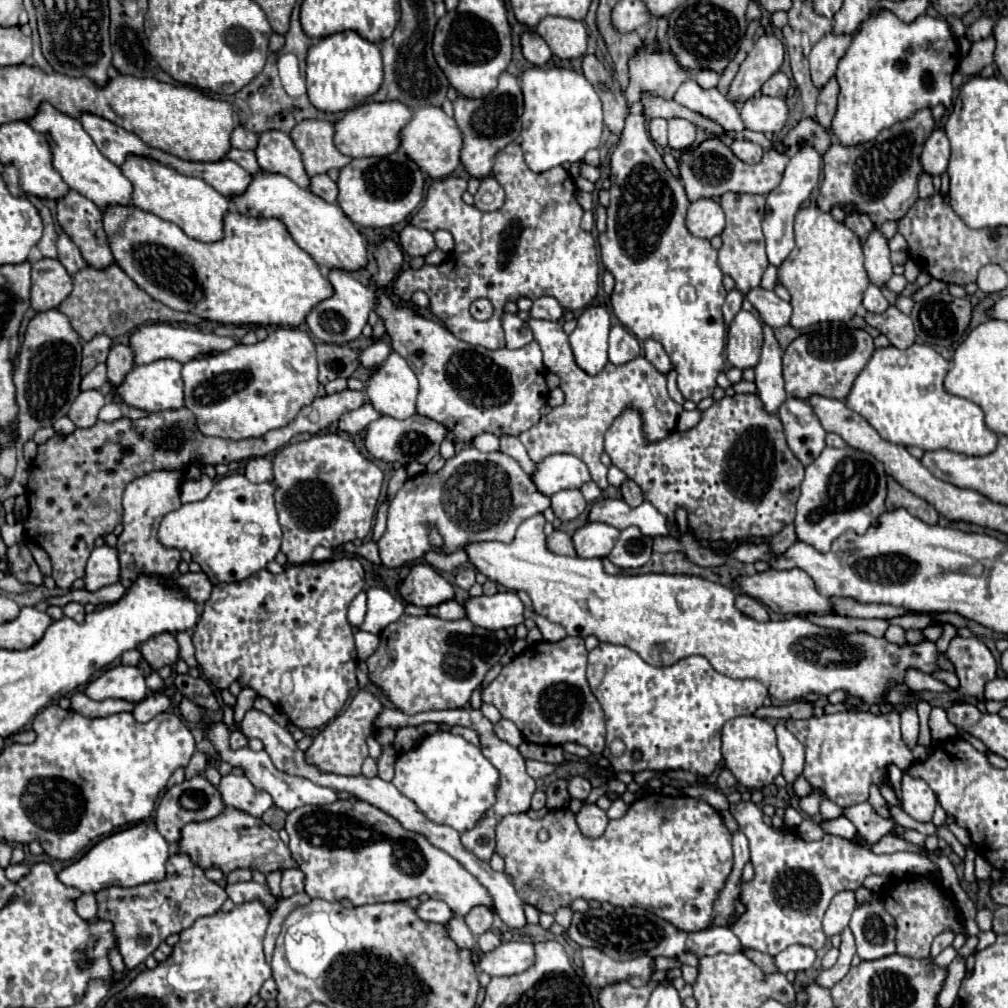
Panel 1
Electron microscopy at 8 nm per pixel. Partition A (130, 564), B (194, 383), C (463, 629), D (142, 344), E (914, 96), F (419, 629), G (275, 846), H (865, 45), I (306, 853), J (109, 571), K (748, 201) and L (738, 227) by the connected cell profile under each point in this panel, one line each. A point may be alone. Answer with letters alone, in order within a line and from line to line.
A
B
C F
D
E H
G
I
J
K L

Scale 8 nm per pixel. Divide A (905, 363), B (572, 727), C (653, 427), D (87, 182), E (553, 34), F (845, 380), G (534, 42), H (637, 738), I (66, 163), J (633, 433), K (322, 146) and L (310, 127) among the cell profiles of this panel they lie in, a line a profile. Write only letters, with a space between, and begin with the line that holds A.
A
B
C
D I
E
F
G
H
J
K L

